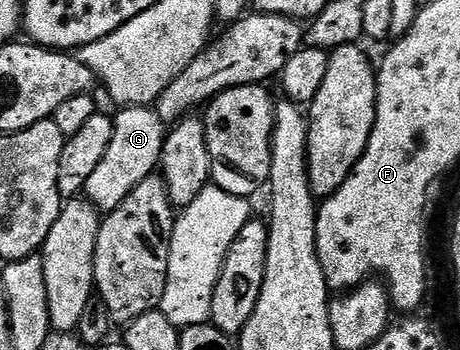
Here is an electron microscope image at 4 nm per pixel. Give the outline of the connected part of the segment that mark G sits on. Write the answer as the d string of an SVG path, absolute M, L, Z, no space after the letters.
M125 107L114 116L113 141L109 141L109 149L105 149L105 157L101 157L101 165L90 175L85 188L85 198L93 204L96 211L106 213L117 209L121 201L141 181L145 181L147 175L156 174L161 149L165 124L159 115L150 107Z

